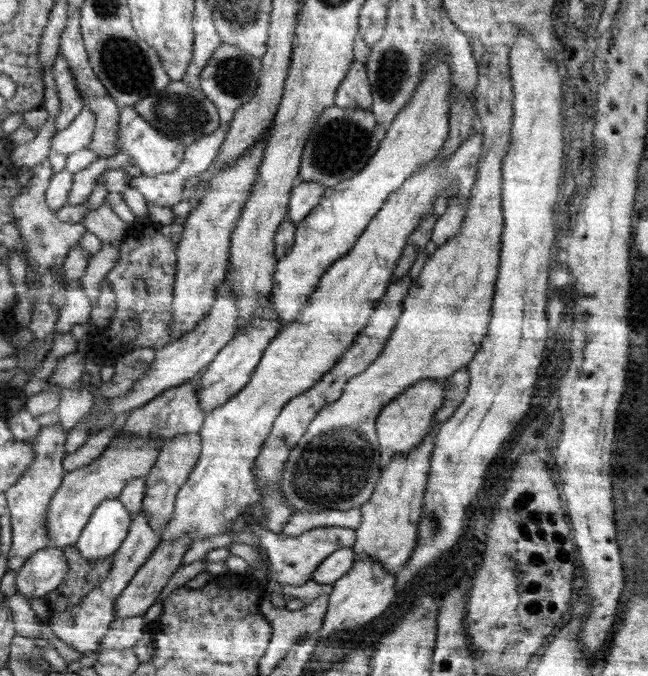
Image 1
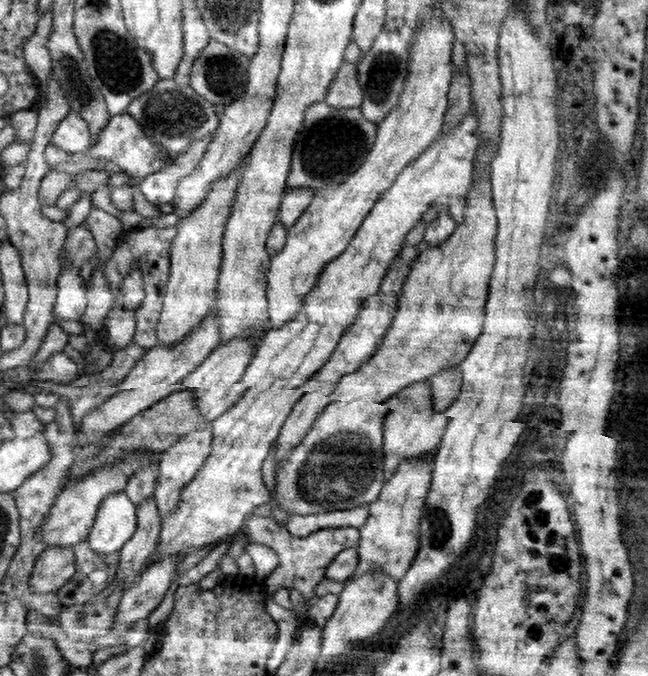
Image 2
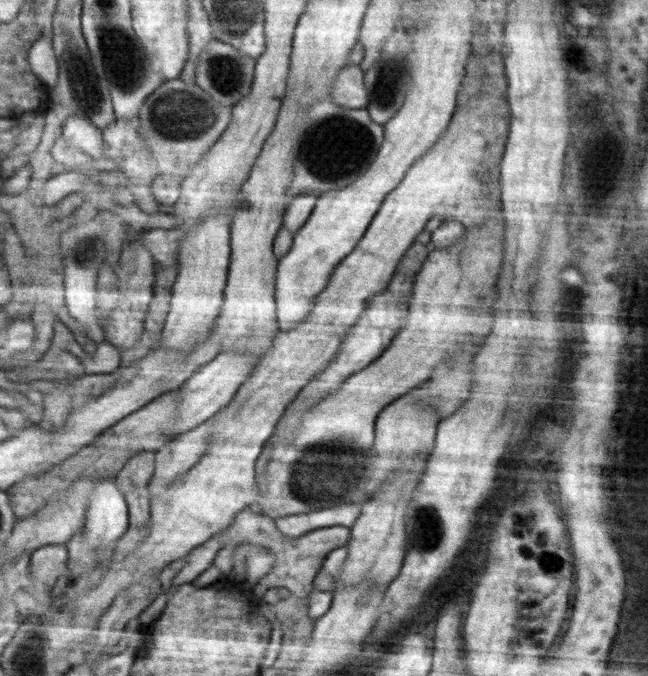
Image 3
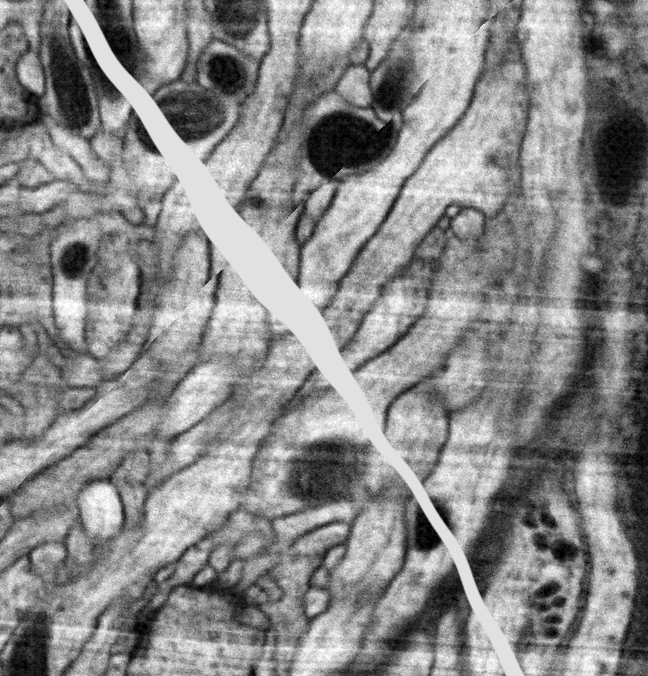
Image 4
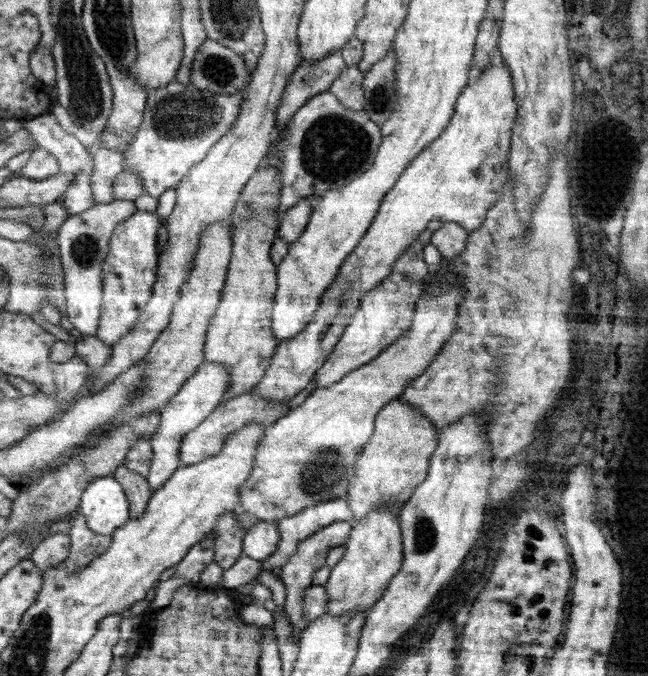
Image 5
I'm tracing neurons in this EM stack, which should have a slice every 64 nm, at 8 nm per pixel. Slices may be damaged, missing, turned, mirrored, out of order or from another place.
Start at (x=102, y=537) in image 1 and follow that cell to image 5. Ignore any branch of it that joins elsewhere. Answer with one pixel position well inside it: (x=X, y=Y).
(x=105, y=505)

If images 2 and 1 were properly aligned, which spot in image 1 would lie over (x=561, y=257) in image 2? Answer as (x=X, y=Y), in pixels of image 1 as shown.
(x=569, y=258)

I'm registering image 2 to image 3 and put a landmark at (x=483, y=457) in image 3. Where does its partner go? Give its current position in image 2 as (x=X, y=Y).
(x=491, y=458)

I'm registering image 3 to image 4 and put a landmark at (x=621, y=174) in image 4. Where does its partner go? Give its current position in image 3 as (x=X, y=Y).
(x=604, y=187)

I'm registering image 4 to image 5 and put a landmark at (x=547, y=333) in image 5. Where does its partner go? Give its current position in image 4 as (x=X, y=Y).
(x=564, y=320)

